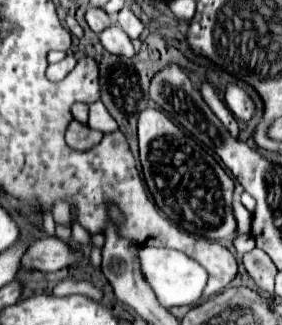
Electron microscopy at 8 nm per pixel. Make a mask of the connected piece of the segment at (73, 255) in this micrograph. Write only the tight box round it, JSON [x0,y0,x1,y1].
[21,237,81,273]

